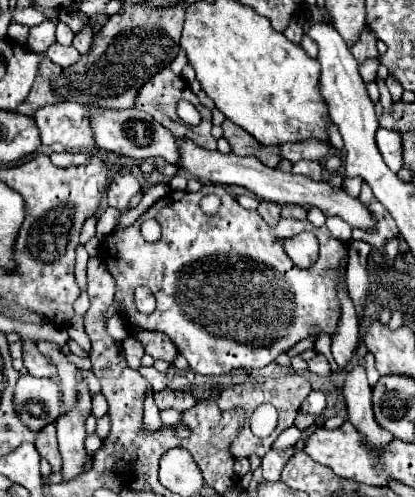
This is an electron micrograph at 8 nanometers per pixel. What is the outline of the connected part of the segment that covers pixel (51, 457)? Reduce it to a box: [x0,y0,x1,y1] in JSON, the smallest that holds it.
[36,424,62,472]

